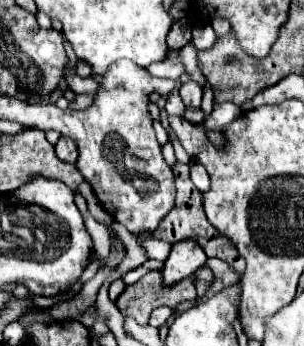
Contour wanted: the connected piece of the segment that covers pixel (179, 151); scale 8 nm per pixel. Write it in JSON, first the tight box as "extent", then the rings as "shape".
{"extent":[169,128,191,164],"shape":[[[169,128],[169,140],[171,140],[171,144],[173,144],[175,154],[177,154],[177,160],[179,160],[179,162],[189,164],[189,162],[191,162],[191,158],[189,158],[189,154],[187,154],[187,152],[181,148],[181,142],[177,140],[177,136],[175,136],[173,128]]]}

